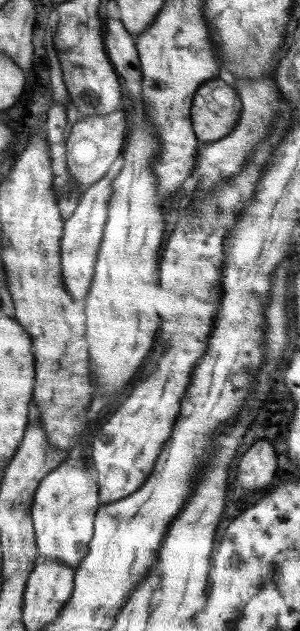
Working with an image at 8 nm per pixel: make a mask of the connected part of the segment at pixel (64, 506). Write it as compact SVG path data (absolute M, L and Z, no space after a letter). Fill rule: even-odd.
M72 455L51 474L45 476L35 490L31 508L38 555L56 559L75 570L87 555L94 532L94 517L100 508L98 483L89 474L85 464Z

